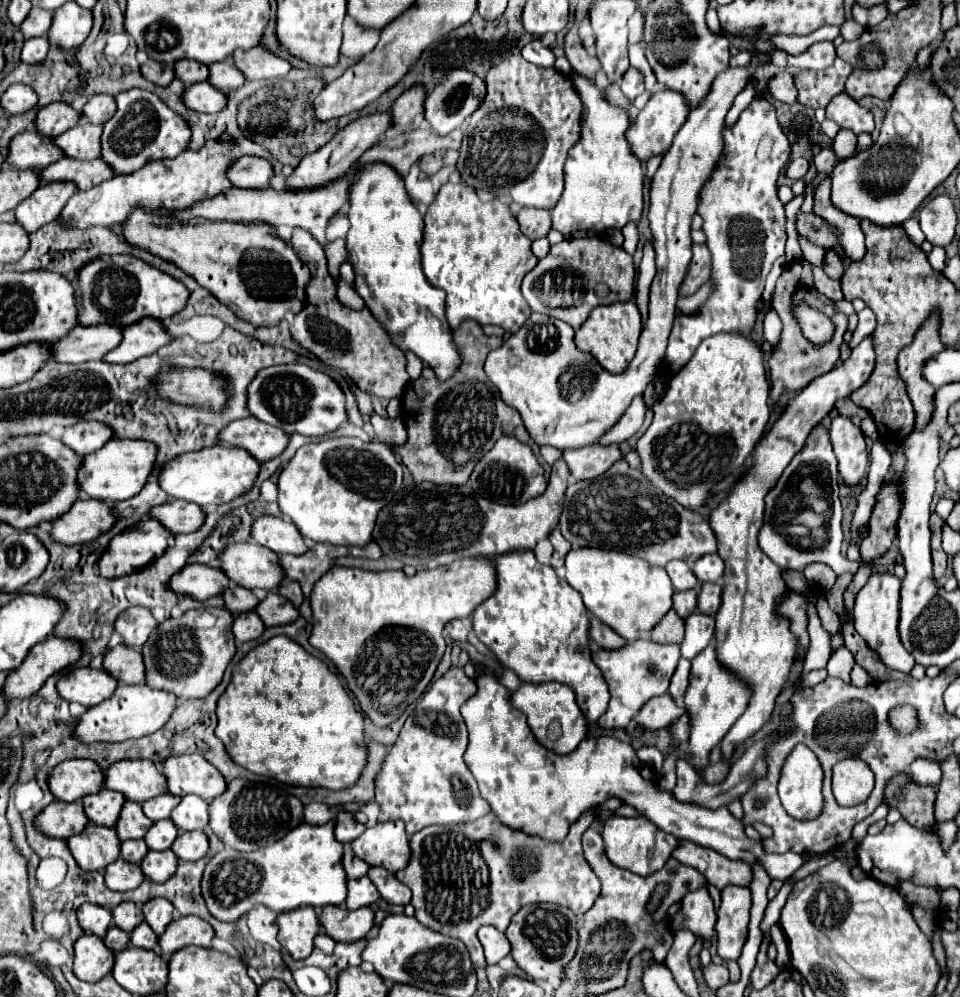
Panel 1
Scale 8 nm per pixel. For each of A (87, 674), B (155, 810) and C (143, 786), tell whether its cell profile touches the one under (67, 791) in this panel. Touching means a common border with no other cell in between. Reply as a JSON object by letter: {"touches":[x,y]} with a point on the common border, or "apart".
{"A":"apart","B":"apart","C":{"touches":[103,778]}}

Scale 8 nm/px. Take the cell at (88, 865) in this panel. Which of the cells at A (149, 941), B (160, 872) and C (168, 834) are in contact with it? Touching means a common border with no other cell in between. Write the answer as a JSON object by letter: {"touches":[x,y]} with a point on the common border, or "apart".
{"A":"apart","B":"apart","C":"apart"}

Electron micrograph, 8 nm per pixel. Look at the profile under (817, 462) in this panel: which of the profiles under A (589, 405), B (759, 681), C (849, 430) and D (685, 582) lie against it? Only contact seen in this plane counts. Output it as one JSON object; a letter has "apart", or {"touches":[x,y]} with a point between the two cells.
{"A":"apart","B":{"touches":[763,504]},"C":{"touches":[830,443]},"D":"apart"}

